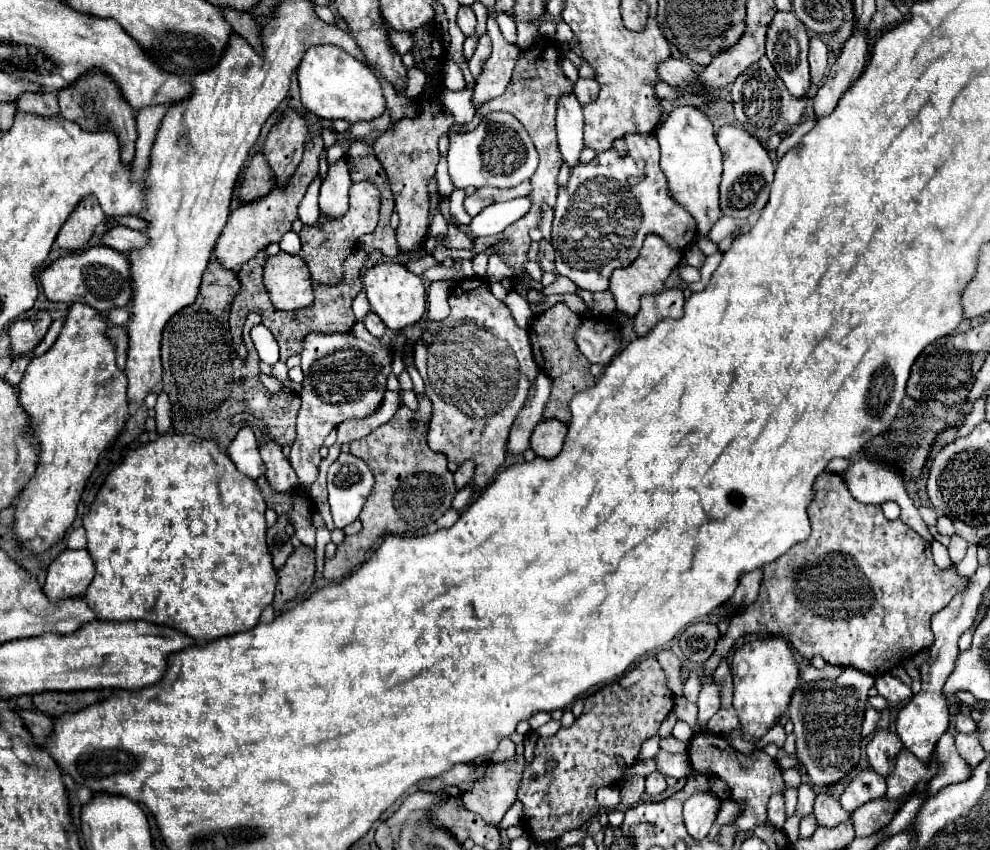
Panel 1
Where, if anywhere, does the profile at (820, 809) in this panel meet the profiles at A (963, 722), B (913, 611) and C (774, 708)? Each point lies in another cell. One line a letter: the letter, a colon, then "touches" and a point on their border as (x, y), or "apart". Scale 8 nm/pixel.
A: apart
B: apart
C: apart

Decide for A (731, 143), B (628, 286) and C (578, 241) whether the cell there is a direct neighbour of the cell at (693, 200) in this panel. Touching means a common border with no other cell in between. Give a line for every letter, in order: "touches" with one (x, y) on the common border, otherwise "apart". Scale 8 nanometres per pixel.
A: touches (721, 173)
B: apart
C: touches (670, 190)

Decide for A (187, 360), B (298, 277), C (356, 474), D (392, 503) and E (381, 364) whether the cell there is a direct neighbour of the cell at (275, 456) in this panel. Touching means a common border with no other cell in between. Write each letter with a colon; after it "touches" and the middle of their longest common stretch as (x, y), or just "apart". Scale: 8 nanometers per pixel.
A: touches (275, 441)
B: apart
C: apart
D: apart
E: touches (294, 471)

